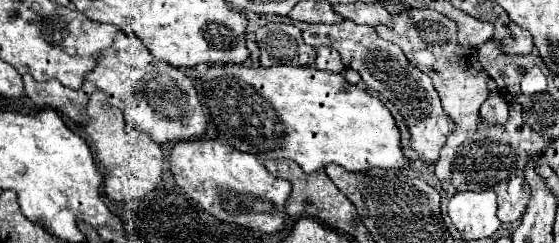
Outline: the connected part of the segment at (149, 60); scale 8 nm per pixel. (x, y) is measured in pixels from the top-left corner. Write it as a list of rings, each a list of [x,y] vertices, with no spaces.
[[[117,30],[113,44],[99,52],[95,60],[97,66],[87,74],[87,80],[105,92],[109,104],[125,112],[129,128],[147,132],[157,144],[189,140],[205,132],[203,106],[191,78],[187,78],[175,66],[159,62],[137,38]]]

